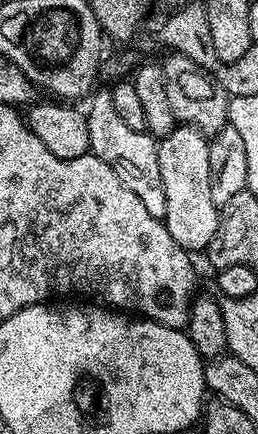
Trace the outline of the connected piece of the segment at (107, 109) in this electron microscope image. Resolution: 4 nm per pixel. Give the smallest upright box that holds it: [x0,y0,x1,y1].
[87,91,167,220]

